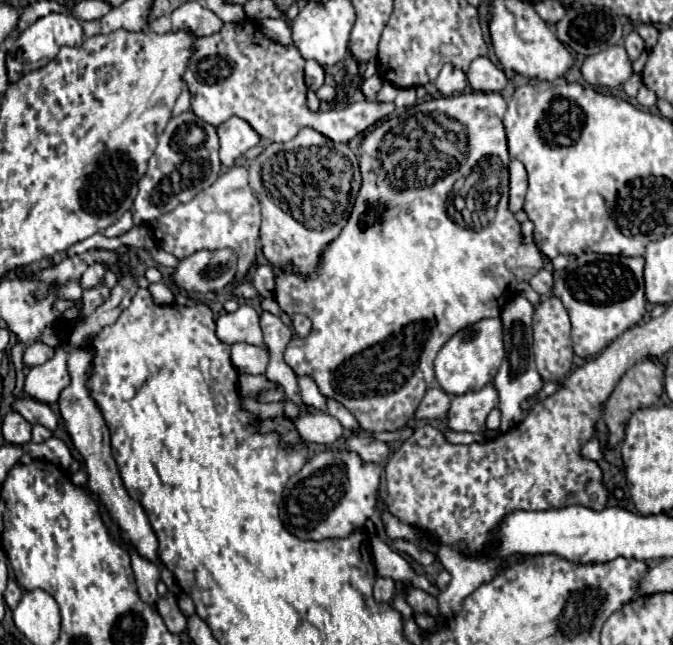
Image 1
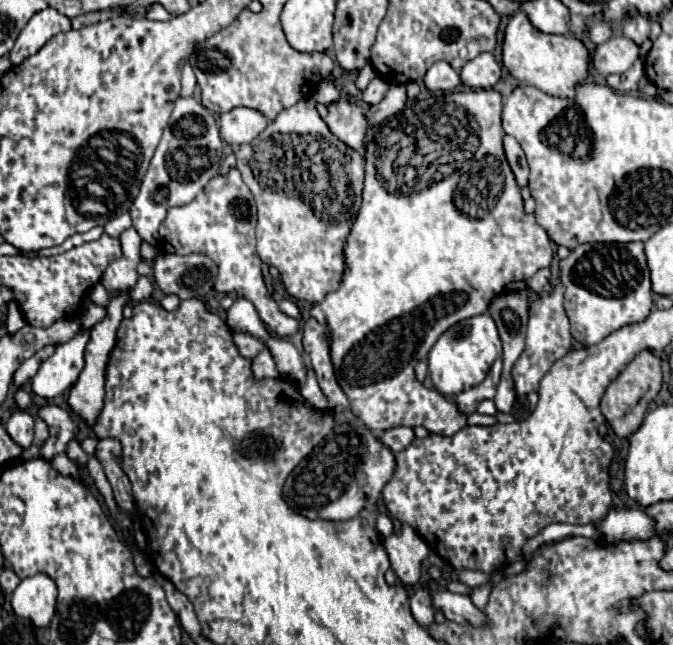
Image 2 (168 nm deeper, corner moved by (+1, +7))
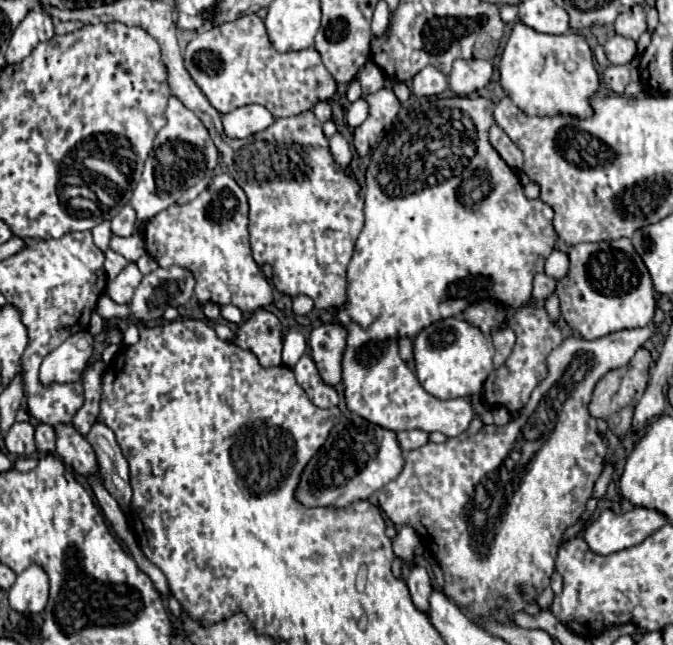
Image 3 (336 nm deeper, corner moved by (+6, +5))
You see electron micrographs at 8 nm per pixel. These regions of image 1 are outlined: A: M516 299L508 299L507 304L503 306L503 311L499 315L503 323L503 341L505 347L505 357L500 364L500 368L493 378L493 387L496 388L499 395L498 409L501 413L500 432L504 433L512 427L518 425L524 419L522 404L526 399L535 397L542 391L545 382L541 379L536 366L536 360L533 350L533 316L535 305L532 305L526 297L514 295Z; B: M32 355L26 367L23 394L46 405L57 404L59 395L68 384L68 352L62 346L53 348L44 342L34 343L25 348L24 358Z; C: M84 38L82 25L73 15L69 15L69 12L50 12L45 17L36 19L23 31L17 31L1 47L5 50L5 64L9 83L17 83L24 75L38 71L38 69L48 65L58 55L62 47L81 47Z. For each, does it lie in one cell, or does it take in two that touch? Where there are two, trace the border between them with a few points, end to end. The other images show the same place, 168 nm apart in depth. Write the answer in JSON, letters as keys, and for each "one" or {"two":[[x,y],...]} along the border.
{"A":"one","B":{"two":[[55,348],[54,354],[48,360],[43,363],[30,365]]},"C":"one"}

